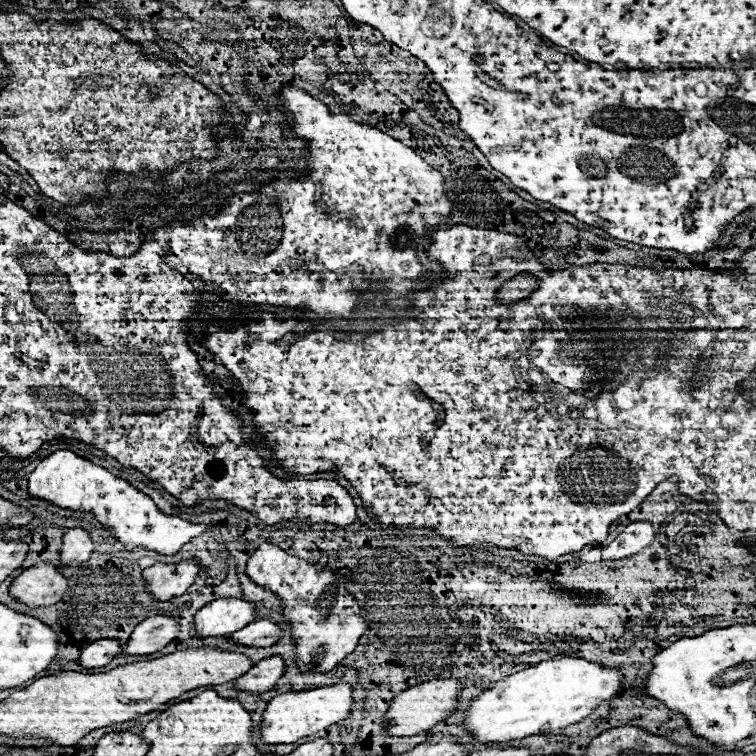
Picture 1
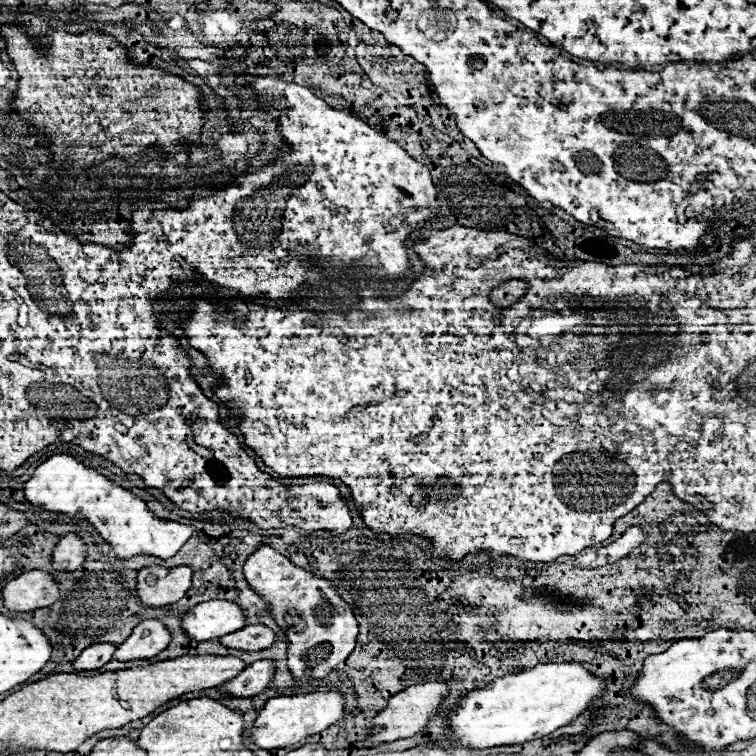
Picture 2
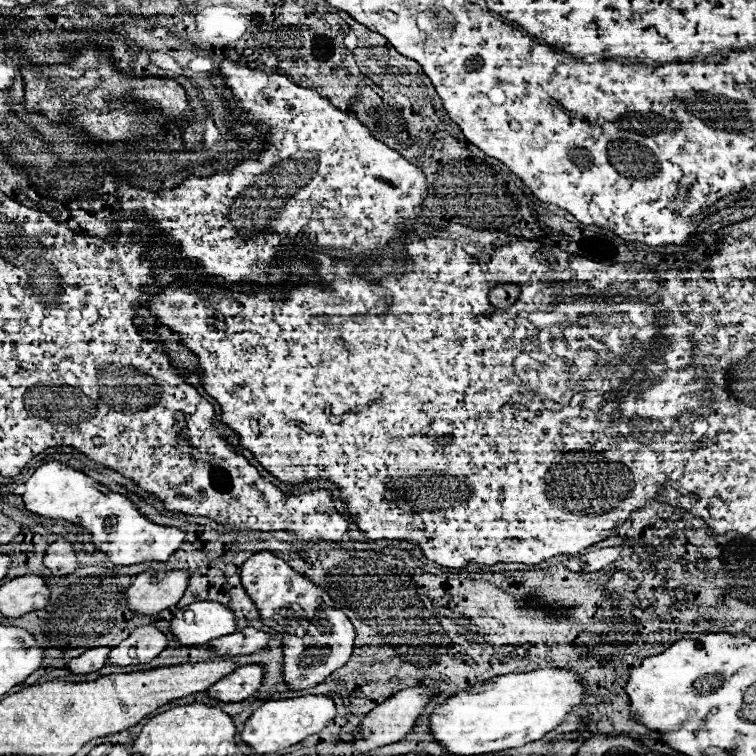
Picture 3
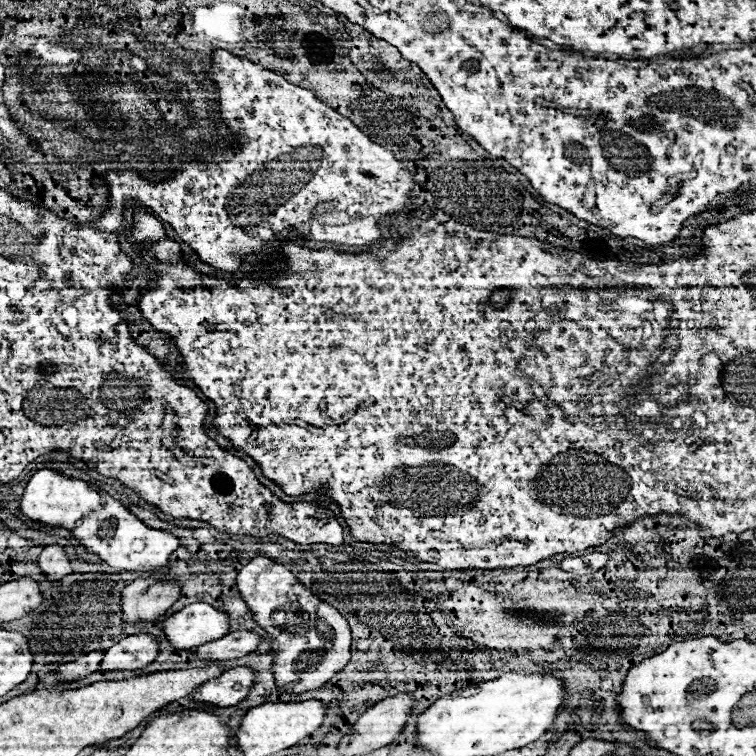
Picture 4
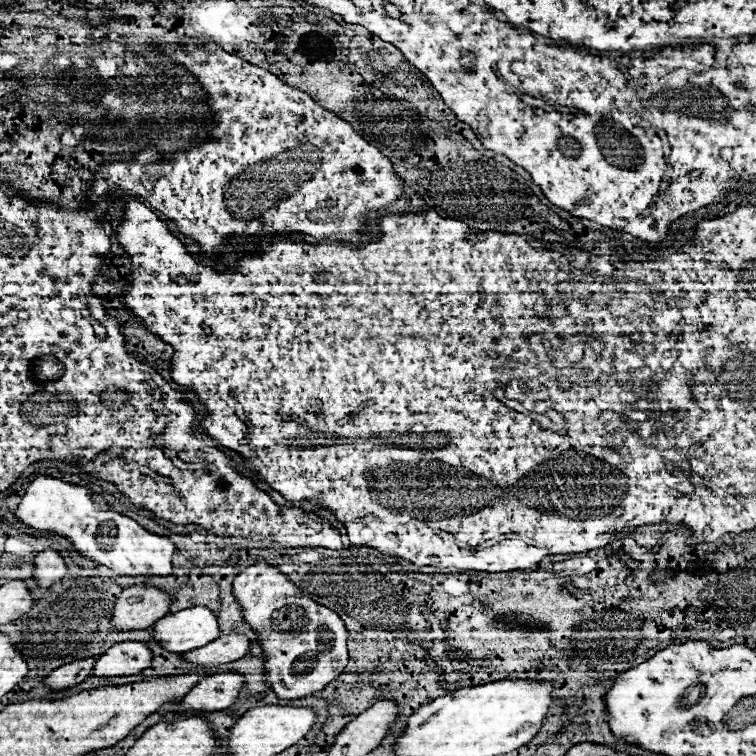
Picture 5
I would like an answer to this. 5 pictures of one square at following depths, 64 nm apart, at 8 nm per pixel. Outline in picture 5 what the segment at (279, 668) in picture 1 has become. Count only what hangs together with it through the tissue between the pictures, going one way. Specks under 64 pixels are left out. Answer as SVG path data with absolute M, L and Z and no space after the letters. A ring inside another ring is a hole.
M222 672L206 676L198 682L192 692L182 698L182 704L188 710L226 710L232 706L244 688L244 674L240 672Z

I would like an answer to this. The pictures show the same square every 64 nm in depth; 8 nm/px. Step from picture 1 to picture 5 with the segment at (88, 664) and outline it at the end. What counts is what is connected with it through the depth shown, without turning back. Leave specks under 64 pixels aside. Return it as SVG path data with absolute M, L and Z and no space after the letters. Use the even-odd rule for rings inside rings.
M82 658L70 664L64 664L60 668L54 668L48 676L46 676L46 686L52 690L62 690L62 688L70 688L80 684L86 676L92 676L92 668L96 664L96 658Z

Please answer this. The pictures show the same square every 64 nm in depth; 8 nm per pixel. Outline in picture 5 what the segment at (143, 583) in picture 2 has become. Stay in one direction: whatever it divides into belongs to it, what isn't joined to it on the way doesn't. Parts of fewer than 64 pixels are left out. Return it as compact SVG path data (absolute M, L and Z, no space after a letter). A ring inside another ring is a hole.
M146 584L124 588L112 614L112 630L140 630L164 618L170 608L170 594Z

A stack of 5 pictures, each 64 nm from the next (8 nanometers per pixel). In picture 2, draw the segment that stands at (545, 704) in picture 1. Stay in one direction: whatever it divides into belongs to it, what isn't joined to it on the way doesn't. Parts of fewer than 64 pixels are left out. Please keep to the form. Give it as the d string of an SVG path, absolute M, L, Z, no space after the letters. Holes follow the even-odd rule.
M550 662L496 678L484 688L470 692L450 712L452 740L470 748L492 748L522 744L548 736L574 722L596 698L608 690L606 678L588 672L580 662Z

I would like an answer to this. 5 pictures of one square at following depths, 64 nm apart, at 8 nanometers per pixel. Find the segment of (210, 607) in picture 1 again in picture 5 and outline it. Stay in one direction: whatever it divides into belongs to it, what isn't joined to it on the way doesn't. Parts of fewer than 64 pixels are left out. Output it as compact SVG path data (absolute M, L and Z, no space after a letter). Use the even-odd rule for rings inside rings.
M192 606L192 608L180 610L176 614L166 614L154 626L154 640L158 640L164 650L176 652L176 654L184 654L184 652L190 652L194 648L200 648L202 644L216 640L216 636L220 636L218 616L206 606Z

